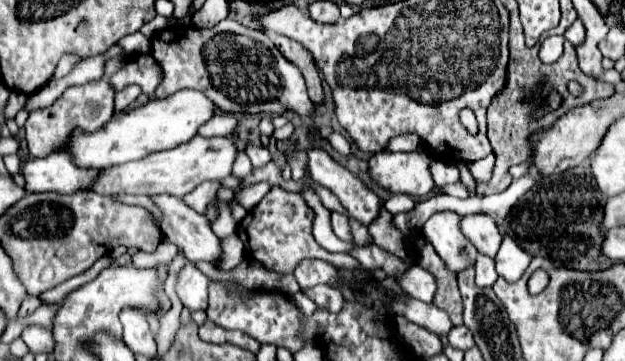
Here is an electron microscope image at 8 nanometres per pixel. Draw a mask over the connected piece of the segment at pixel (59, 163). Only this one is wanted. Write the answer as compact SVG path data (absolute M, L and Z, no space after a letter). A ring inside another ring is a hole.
M55 152L45 158L29 158L21 166L21 174L25 178L25 192L75 192L87 190L95 180L97 170L77 168L71 162L71 156L63 152Z

